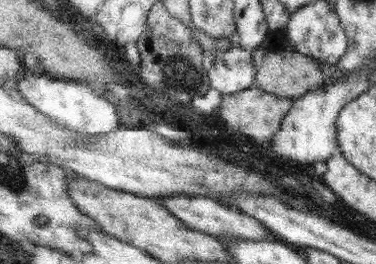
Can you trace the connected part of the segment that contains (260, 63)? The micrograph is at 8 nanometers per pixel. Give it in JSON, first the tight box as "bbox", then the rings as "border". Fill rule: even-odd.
{"bbox":[251,29,348,99],"border":[[[283,29],[268,32],[266,40],[251,52],[251,58],[254,72],[256,72],[254,86],[264,92],[278,95],[282,99],[298,98],[310,89],[317,89],[322,87],[324,83],[330,83],[332,79],[348,75],[348,72],[338,72],[334,65],[328,66],[328,63],[317,61],[310,55],[296,52],[290,45],[288,38],[286,38]]]}

